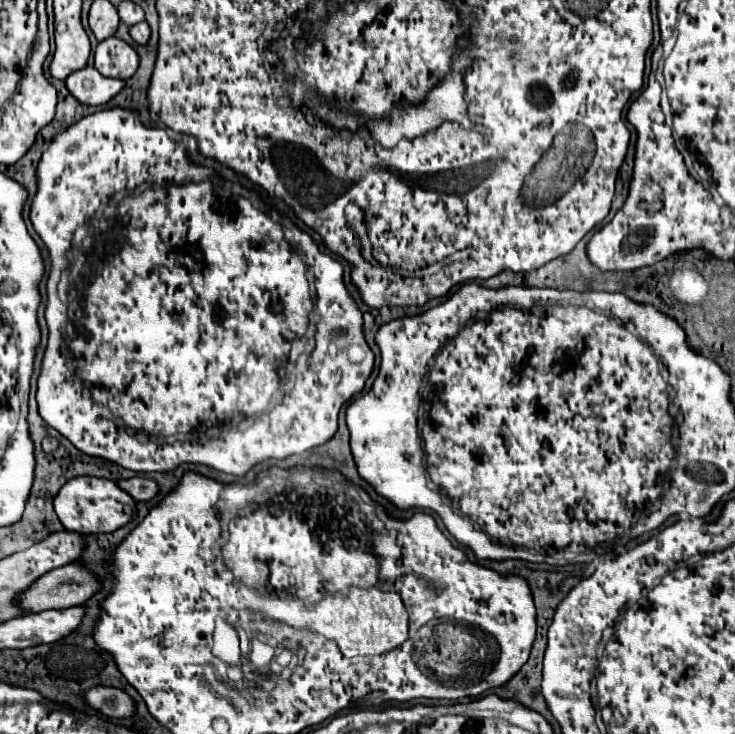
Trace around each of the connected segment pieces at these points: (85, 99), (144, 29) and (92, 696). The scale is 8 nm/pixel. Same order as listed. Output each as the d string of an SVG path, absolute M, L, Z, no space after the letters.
M86 66L76 70L66 78L66 86L74 98L78 98L86 106L102 106L112 100L122 88L124 80L106 78L94 66Z
M140 22L140 24L132 26L132 28L130 28L130 36L132 36L134 42L146 44L148 38L150 38L150 28L148 28L148 24L146 24L146 22Z
M96 686L82 692L82 698L88 708L102 712L110 718L132 718L136 714L136 700L124 692L122 688L114 686Z

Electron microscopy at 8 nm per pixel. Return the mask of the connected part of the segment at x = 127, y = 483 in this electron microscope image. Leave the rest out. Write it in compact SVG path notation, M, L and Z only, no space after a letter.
M130 478L130 480L120 480L118 486L124 486L124 490L134 496L138 502L148 502L158 496L158 484L156 480L148 478Z

